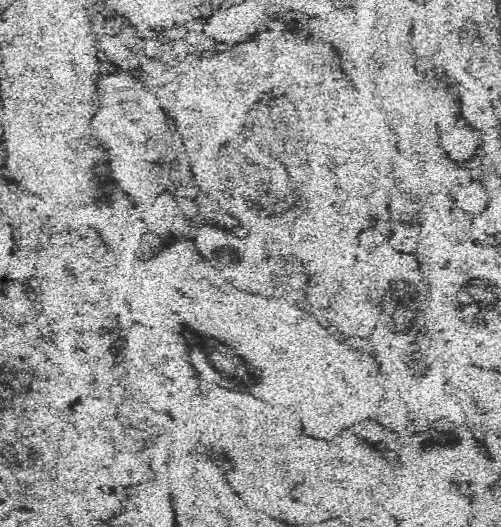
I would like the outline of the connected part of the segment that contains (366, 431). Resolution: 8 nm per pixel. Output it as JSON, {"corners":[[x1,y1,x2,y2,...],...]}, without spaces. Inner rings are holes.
{"corners":[[370,418,364,420,364,422,354,424,350,430,352,430,354,434,366,438,366,440,372,442,372,444,376,444,376,442,382,440,382,426,380,426,376,420,370,420]]}

